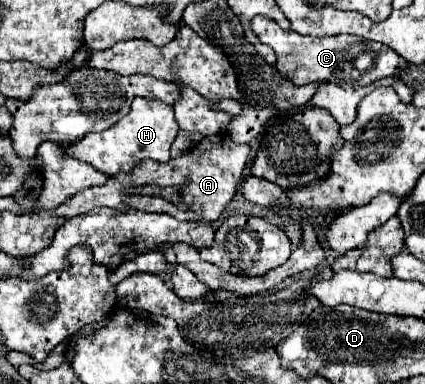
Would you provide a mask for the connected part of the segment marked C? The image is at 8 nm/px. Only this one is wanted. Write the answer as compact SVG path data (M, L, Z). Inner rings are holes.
M256 16L252 20L252 30L256 32L256 36L260 36L264 44L268 44L276 52L276 68L298 86L310 82L334 82L342 88L358 88L386 76L400 76L408 68L408 62L392 48L350 34L324 38L302 36L292 30L282 30L276 22L264 16Z

